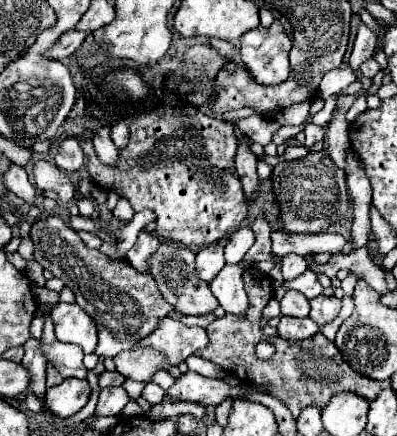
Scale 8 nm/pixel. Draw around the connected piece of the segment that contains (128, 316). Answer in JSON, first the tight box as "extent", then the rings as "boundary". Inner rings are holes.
{"extent":[31,216,215,356],"boundary":[[[47,216],[37,220],[31,226],[31,240],[35,244],[35,260],[49,268],[55,278],[61,278],[65,286],[75,292],[75,302],[91,314],[93,322],[97,324],[99,344],[95,354],[99,356],[117,356],[123,350],[133,348],[145,336],[149,336],[163,318],[173,318],[183,324],[193,324],[207,328],[215,314],[207,316],[185,316],[177,312],[159,292],[153,276],[139,274],[129,262],[115,262],[105,256],[99,248],[89,248],[75,230],[65,226],[59,216]]]}

